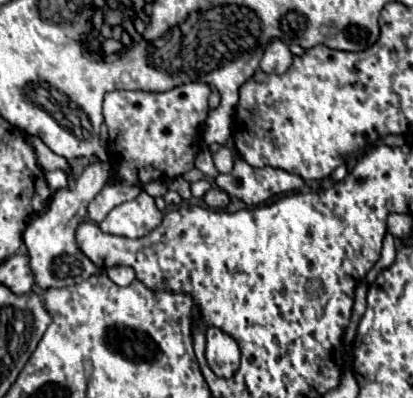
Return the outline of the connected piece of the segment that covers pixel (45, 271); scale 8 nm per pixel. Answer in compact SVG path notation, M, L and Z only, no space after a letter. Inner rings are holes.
M92 163L84 169L84 173L76 179L76 189L70 189L70 193L61 193L61 189L52 195L50 207L46 213L34 217L30 225L24 231L24 243L28 247L30 265L36 277L36 283L42 289L50 287L70 287L86 281L100 269L80 251L76 245L76 227L86 217L88 203L96 197L96 193L106 185L108 181L108 163Z

